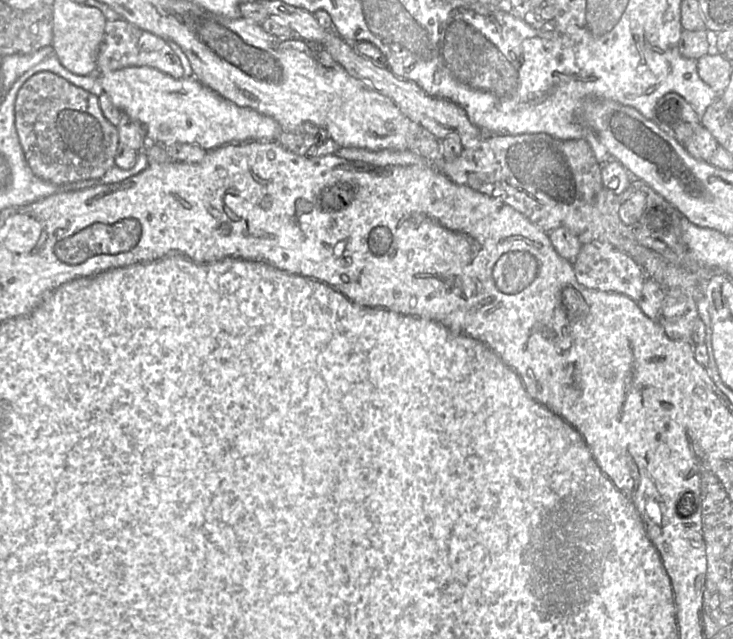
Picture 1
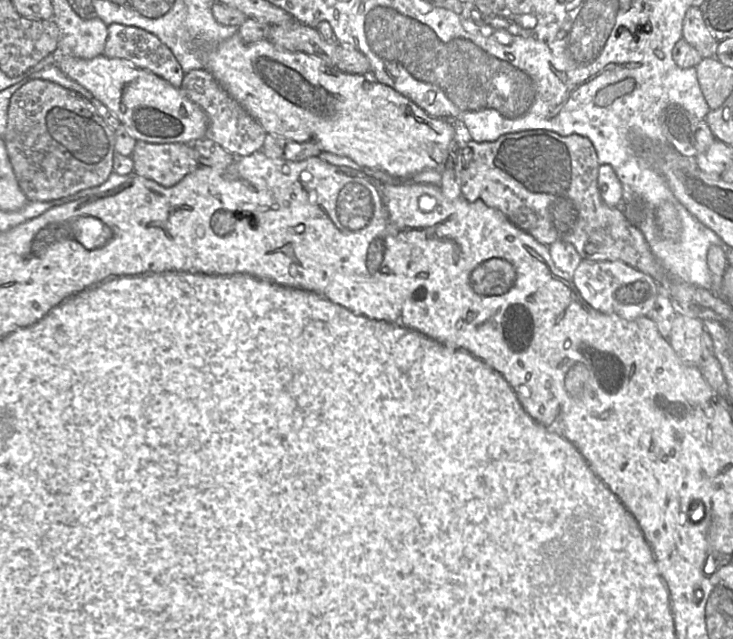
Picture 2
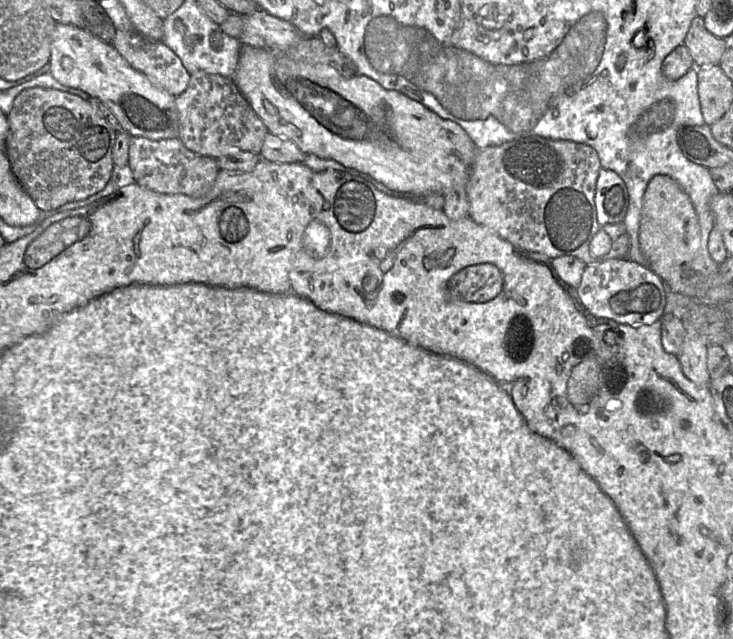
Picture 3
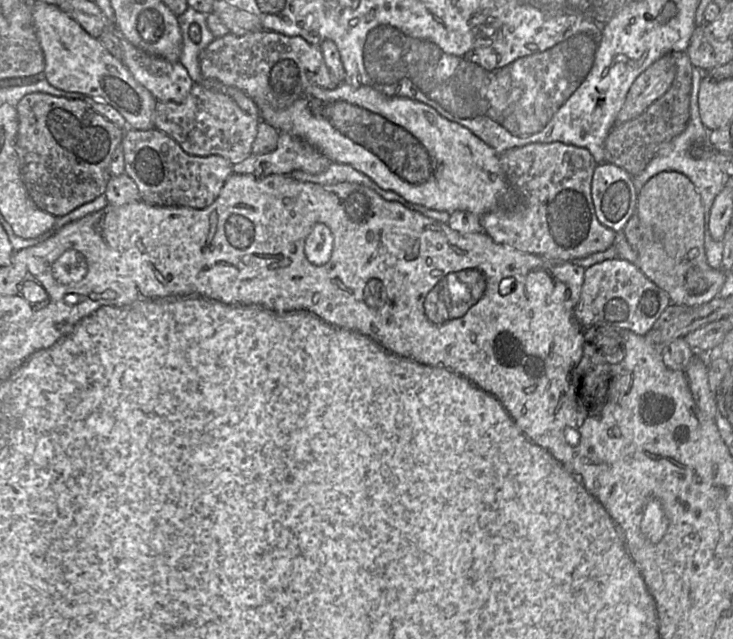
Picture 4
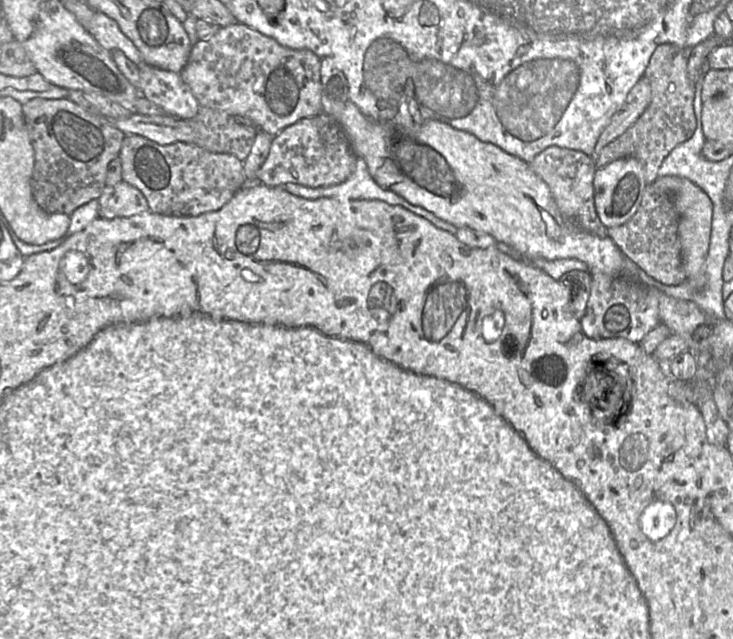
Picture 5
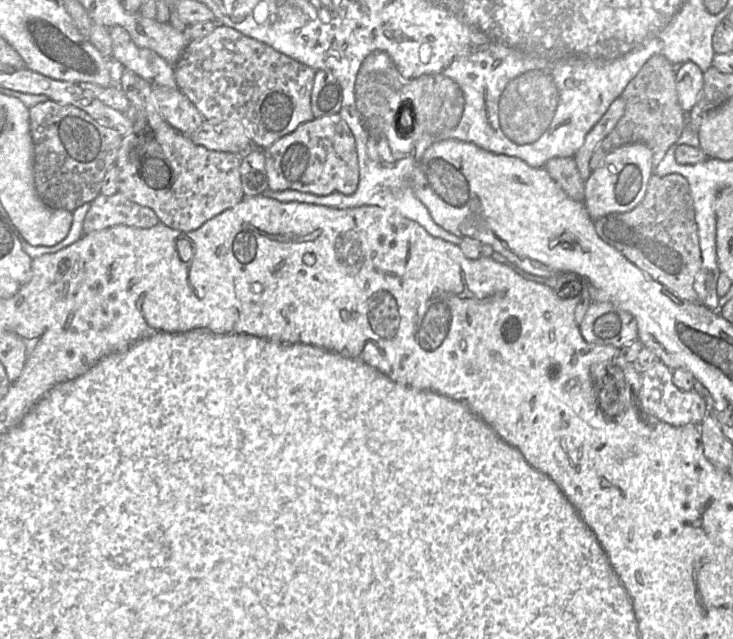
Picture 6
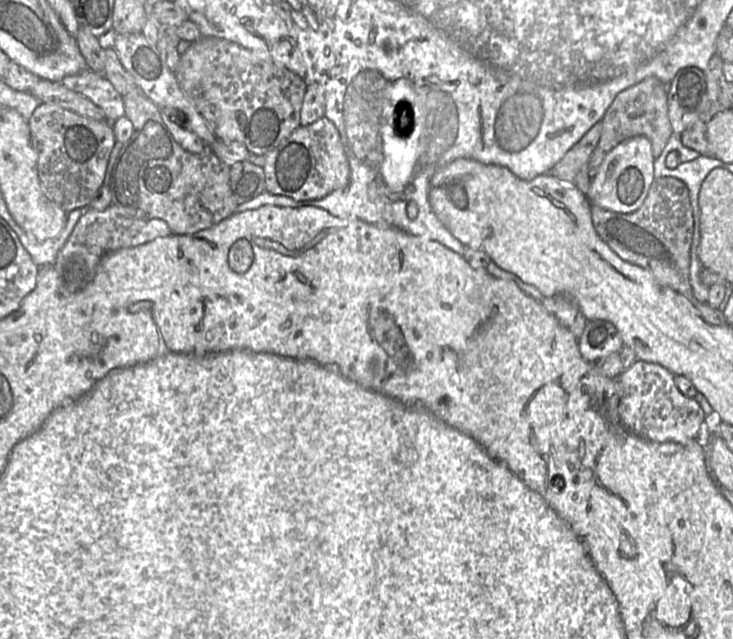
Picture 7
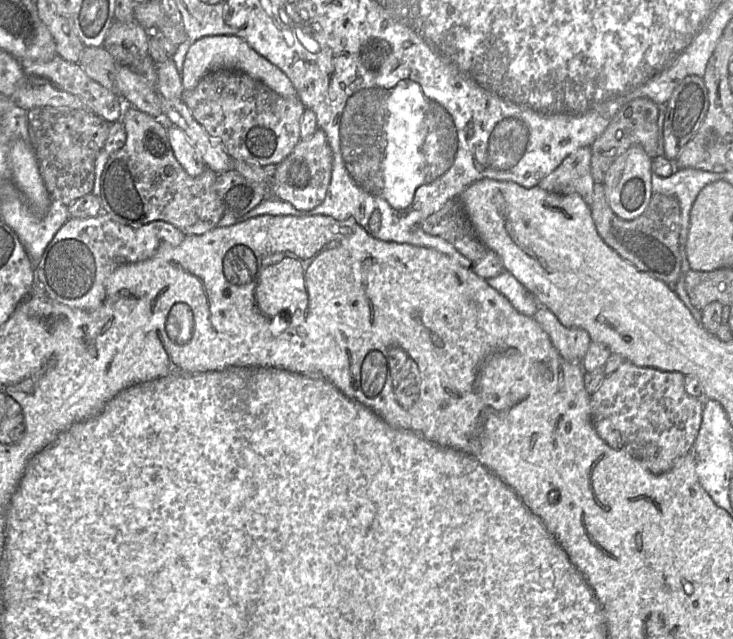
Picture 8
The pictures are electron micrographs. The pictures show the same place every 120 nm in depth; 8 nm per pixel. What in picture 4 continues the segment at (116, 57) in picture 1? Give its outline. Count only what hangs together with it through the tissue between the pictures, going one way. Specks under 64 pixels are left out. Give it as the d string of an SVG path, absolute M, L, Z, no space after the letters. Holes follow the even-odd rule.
M121 37L123 64L158 102L182 103L194 81L183 64L150 55Z

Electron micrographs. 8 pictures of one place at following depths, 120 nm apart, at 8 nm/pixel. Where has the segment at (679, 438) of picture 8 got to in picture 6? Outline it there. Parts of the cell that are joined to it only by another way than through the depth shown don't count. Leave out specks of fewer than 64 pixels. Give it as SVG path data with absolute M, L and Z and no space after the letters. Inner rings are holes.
M661 361L653 362L647 369L641 370L641 385L636 394L637 404L646 417L665 422L672 426L686 424L699 425L708 413L706 401L695 391L682 391L672 381L672 370Z

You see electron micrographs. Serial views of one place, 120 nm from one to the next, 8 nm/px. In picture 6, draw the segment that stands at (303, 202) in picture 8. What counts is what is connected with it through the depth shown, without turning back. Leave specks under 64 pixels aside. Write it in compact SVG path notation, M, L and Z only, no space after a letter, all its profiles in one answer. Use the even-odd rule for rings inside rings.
M339 113L313 118L263 150L268 189L296 190L319 196L334 192L351 195L359 183L356 142Z

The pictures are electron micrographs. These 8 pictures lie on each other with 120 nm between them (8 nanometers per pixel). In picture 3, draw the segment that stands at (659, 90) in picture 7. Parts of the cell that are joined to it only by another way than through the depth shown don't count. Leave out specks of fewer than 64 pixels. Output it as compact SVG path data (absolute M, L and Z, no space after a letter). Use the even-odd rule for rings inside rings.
M662 99L649 107L628 129L630 141L641 141L651 134L669 127L675 116L675 104L670 99Z

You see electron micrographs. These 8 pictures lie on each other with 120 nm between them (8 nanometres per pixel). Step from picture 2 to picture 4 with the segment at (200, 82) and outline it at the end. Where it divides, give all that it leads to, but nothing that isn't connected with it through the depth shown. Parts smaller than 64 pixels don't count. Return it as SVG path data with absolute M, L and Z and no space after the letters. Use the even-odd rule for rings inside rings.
M194 83L182 103L157 102L155 107L155 128L176 140L186 153L201 157L217 155L232 164L252 154L260 122L260 118L242 110L231 97L213 92L201 83Z

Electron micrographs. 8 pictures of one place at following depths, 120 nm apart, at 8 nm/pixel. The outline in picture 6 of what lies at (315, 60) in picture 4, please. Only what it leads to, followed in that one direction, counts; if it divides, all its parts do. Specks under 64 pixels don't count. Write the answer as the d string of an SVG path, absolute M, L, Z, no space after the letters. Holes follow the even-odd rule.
M217 24L204 38L190 41L175 65L178 88L191 100L205 120L211 123L239 122L252 145L261 150L314 118L311 92L315 73L313 68L222 24Z

